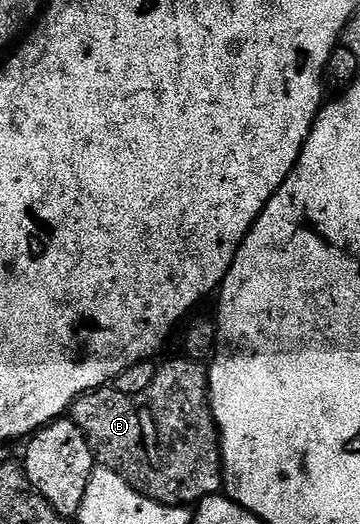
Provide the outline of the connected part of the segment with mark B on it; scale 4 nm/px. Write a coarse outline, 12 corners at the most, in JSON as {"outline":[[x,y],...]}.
{"outline":[[205,363],[75,400],[97,467],[173,508],[222,488]]}

